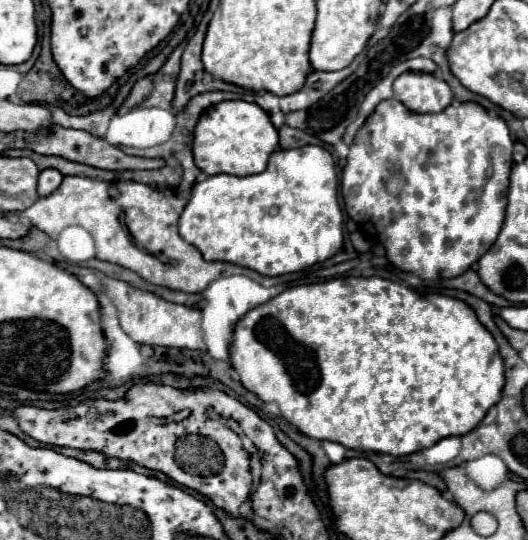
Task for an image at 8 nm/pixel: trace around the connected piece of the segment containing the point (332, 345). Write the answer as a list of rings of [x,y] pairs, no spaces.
[[[336,277],[316,283],[288,287],[277,297],[269,299],[263,305],[247,311],[235,325],[233,343],[229,345],[229,361],[237,371],[243,387],[255,393],[261,401],[277,403],[283,419],[293,423],[303,435],[321,439],[321,441],[335,441],[343,443],[349,449],[359,451],[375,451],[387,453],[393,457],[403,457],[417,453],[435,445],[443,437],[451,435],[465,435],[473,427],[481,423],[489,407],[493,407],[501,399],[501,391],[505,385],[505,371],[503,371],[503,357],[499,355],[497,343],[493,335],[479,323],[475,311],[461,299],[441,295],[441,293],[425,293],[419,295],[399,283],[381,277]]]

